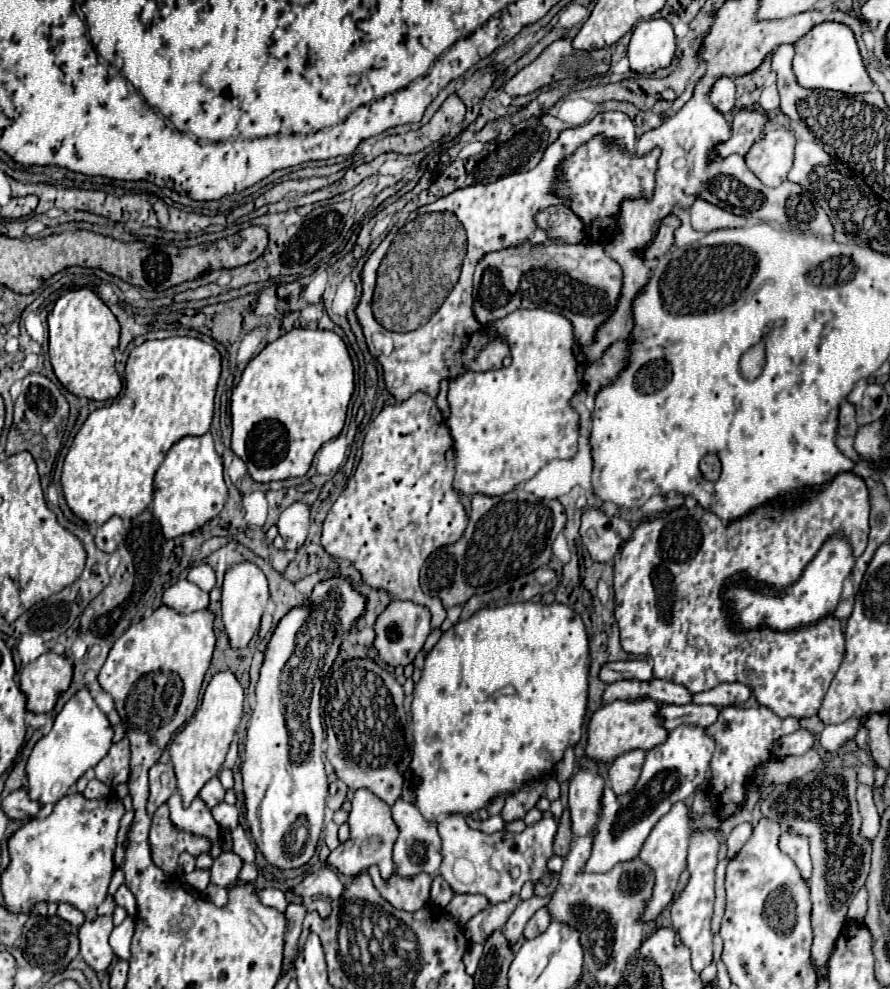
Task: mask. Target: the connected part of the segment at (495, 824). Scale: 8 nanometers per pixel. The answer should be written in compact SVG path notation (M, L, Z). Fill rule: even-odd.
M500 814L495 816L490 816L486 820L476 820L472 816L464 816L466 822L471 828L475 830L482 830L482 832L486 832L488 834L492 834L496 831L503 830L504 828L504 821Z

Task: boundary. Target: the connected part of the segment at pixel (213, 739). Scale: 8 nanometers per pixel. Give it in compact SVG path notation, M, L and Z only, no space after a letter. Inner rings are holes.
M218 672L210 680L196 714L184 724L184 728L172 740L168 752L170 752L170 760L174 764L178 792L182 796L184 808L190 806L190 802L198 796L202 786L208 780L212 780L218 774L218 770L222 768L224 756L232 742L232 736L242 720L242 706L244 706L244 690L242 690L240 682L234 678L232 672Z

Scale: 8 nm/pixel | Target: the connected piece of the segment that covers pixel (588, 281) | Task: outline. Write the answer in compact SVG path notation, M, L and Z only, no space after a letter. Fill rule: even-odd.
M520 244L516 248L490 252L478 262L474 272L474 314L488 326L518 308L544 308L572 322L578 344L590 344L596 326L614 312L620 294L620 276L622 268L604 254L600 244L544 248Z

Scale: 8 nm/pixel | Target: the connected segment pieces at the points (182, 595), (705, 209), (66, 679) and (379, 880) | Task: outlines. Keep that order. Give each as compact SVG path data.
M178 580L176 584L164 590L162 604L174 608L180 614L188 614L206 608L210 602L208 602L208 592L200 590L196 584L190 584L188 580Z
M696 198L694 204L688 208L688 212L692 228L700 232L712 232L718 228L738 228L746 224L744 218L734 216L732 212L726 212L722 208L716 208L714 204L708 204L702 198Z
M52 650L28 662L20 676L20 690L26 694L26 708L30 712L52 712L58 696L68 690L72 682L72 658L60 656Z
M370 866L368 874L372 876L372 882L374 882L376 890L382 894L382 898L388 900L394 908L412 912L416 908L422 908L430 900L428 892L430 892L432 876L426 872L420 872L412 878L406 878L406 876L400 876L398 872L394 872L390 878L382 878L378 868Z

